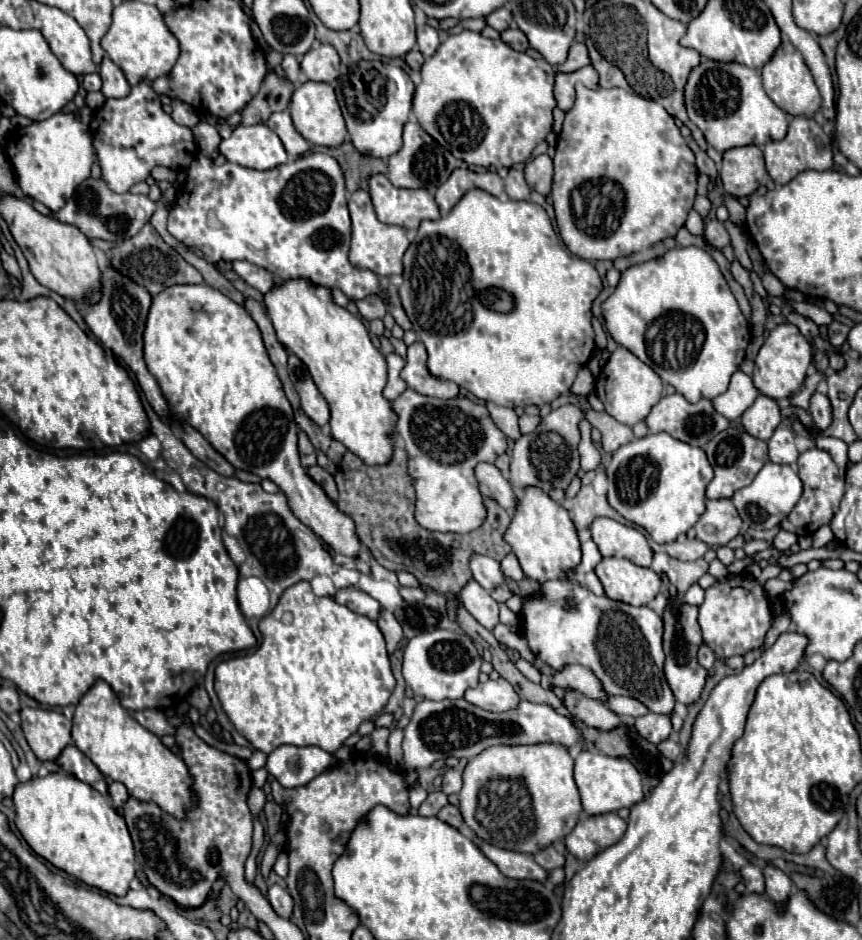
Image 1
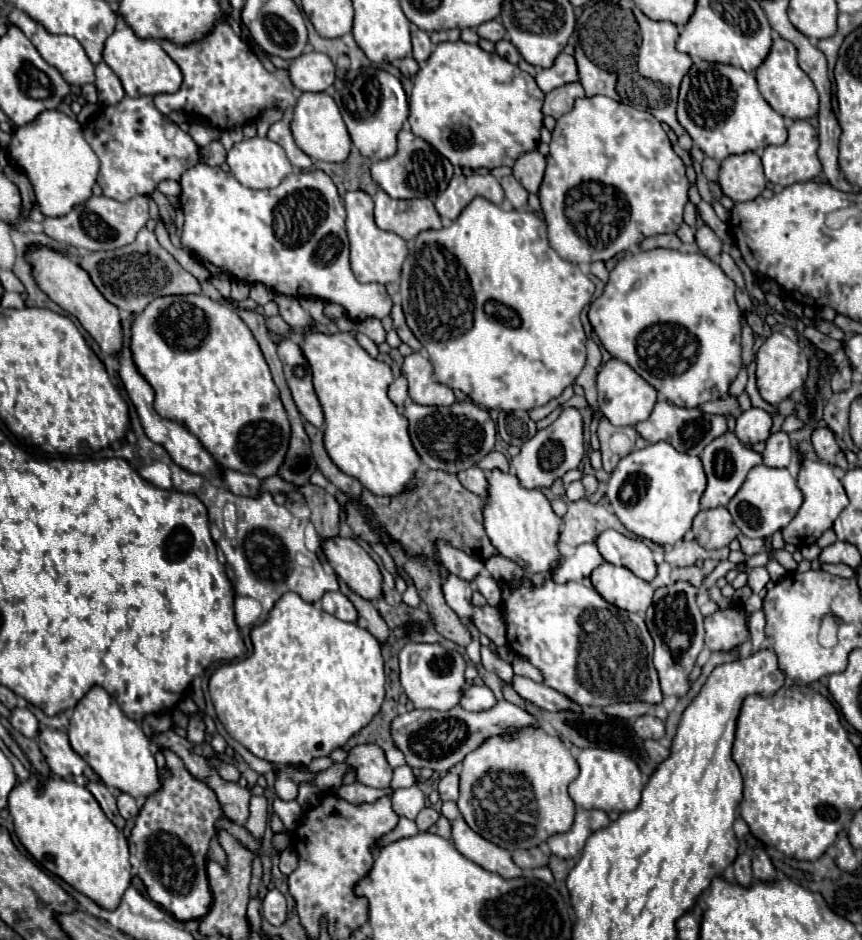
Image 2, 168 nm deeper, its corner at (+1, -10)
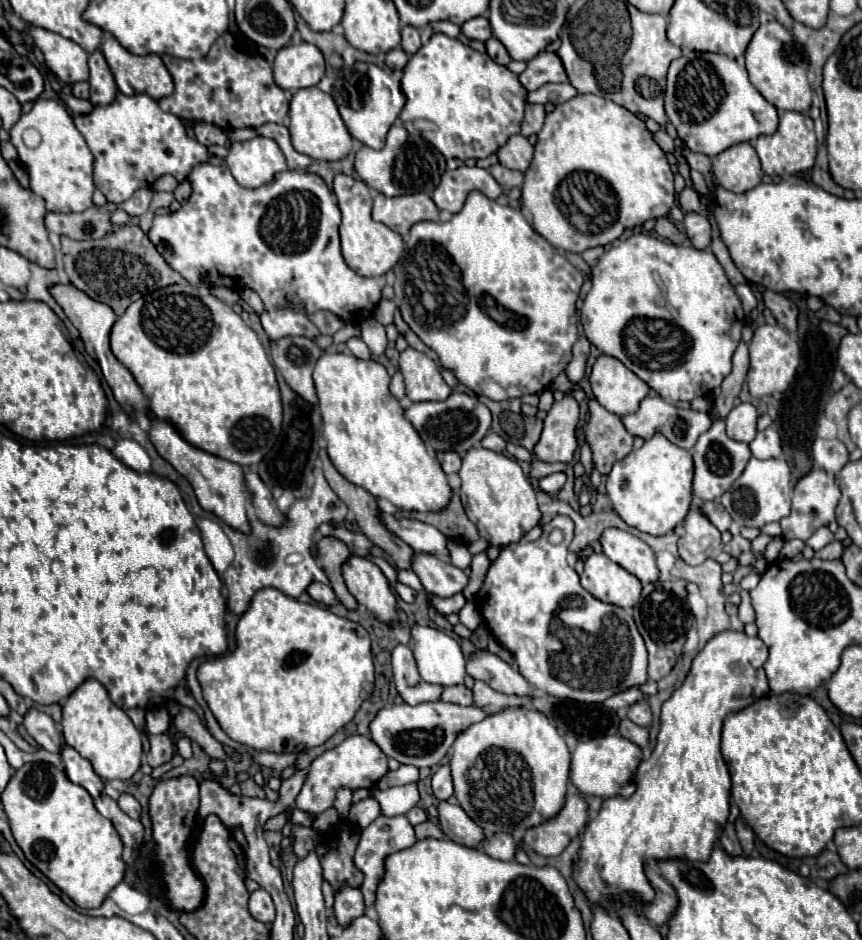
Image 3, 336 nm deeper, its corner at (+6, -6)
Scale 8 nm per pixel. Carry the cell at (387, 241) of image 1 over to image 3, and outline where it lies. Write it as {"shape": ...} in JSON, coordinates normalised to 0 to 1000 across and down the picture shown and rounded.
{"shape":[[[391,185],[386,191],[386,204],[391,206],[393,221],[398,228],[393,249],[396,249],[396,264],[398,264],[398,274],[403,279],[403,283],[423,296],[444,294],[461,281],[461,277],[468,270],[465,251],[461,247],[456,247],[451,240],[433,236],[433,232],[430,232],[433,213],[430,213],[430,204],[423,194],[400,187],[400,185]]]}

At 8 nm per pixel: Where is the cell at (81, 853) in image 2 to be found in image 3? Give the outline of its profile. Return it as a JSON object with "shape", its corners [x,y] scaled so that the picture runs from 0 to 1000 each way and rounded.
{"shape":[[[29,813],[10,830],[8,838],[1,845],[1,855],[13,877],[15,891],[29,906],[31,915],[43,921],[61,940],[68,943],[89,964],[94,966],[115,966],[117,957],[143,936],[145,915],[143,915],[143,896],[131,881],[131,877],[119,870],[103,843],[85,834],[75,821],[59,813]]]}

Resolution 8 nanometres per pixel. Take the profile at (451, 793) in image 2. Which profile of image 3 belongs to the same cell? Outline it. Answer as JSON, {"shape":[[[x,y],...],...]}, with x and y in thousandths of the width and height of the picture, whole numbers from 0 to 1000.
{"shape":[[[512,813],[509,819],[502,823],[502,845],[509,851],[519,851],[521,847],[526,847],[526,834],[523,834],[521,813]]]}

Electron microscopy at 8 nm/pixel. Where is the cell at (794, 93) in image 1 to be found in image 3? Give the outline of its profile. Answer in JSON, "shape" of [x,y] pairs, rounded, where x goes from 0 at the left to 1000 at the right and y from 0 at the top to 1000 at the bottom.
{"shape":[[[892,21],[890,26],[883,26],[874,43],[869,45],[864,60],[867,60],[869,85],[885,100],[890,109],[894,109],[904,119],[922,117],[934,121],[939,117],[941,102],[943,102],[941,91],[936,87],[939,62],[915,32],[911,32],[901,21]]]}

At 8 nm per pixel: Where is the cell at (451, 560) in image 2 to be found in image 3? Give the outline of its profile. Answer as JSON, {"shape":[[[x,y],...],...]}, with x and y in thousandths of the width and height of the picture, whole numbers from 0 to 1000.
{"shape":[[[442,545],[442,553],[454,566],[458,566],[468,577],[472,577],[481,587],[521,594],[521,583],[519,583],[521,574],[507,562],[486,553],[472,553],[472,551],[458,553],[454,545]]]}

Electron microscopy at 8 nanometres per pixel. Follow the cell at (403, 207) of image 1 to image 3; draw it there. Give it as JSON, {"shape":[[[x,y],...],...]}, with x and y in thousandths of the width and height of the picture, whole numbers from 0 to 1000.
{"shape":[[[493,204],[449,211],[437,206],[433,213],[433,234],[451,240],[456,247],[470,251],[479,238],[488,234],[509,236],[509,223]]]}

